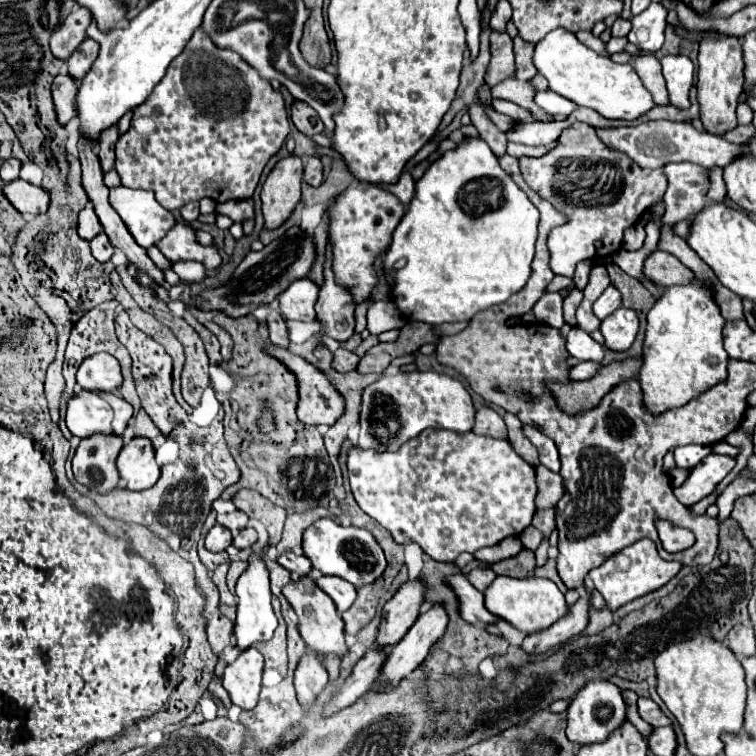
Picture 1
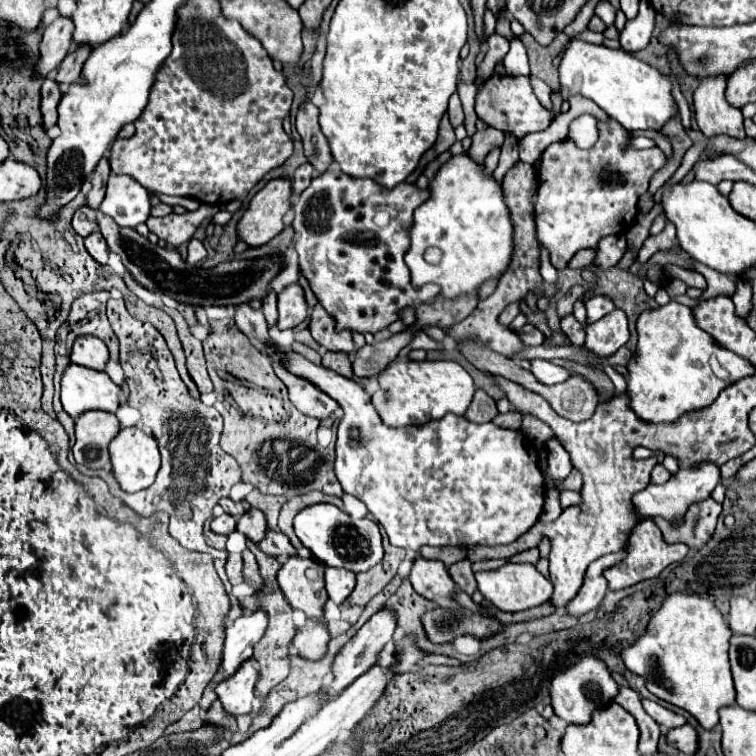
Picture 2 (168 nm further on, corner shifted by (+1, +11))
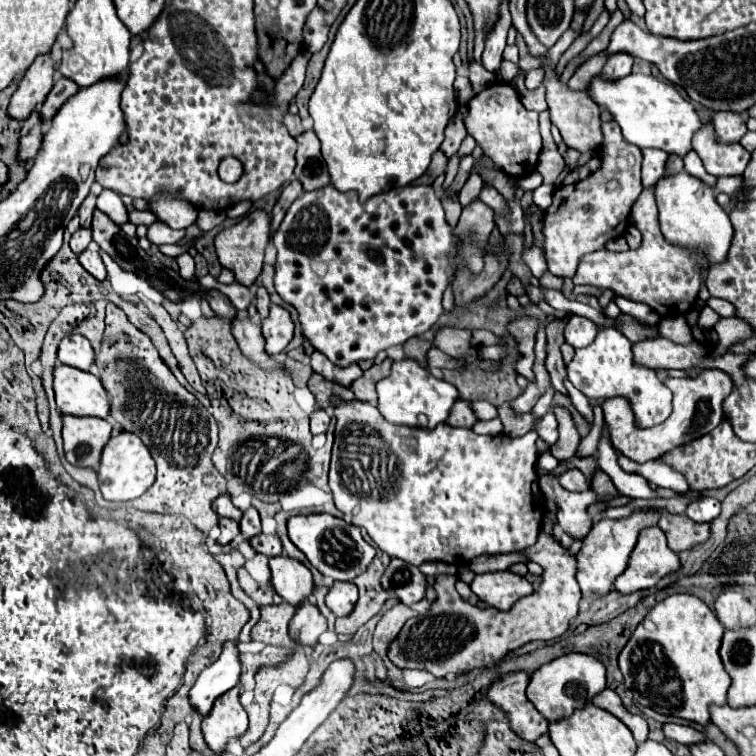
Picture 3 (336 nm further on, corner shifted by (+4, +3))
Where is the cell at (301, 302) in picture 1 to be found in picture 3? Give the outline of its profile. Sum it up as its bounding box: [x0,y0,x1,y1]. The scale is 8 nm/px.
[262,306,294,356]

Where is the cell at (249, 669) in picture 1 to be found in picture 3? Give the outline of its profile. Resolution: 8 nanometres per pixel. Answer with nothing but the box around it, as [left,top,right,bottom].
[202,688,248,754]

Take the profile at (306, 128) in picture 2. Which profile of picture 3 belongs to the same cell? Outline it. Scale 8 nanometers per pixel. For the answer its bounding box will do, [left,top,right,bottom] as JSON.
[296,130,328,190]

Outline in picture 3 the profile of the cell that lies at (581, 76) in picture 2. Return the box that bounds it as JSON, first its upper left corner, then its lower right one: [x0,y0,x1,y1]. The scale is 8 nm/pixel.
[588,74,704,158]

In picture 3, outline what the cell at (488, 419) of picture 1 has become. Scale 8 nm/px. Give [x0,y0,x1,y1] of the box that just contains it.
[446,400,476,428]

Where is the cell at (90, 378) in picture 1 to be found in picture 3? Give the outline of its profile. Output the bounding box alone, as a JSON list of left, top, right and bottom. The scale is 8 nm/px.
[58,334,94,370]

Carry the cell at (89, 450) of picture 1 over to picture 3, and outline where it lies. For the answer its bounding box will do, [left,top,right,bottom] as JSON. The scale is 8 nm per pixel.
[62,416,112,468]

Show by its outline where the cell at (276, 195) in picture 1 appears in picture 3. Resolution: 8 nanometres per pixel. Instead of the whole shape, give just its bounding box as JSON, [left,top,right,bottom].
[216,210,270,286]

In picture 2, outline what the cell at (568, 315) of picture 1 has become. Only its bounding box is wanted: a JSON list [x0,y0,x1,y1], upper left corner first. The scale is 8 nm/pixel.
[561,314,585,344]

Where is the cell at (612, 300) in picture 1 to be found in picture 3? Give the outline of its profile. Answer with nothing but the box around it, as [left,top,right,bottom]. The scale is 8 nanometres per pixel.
[564,316,596,348]

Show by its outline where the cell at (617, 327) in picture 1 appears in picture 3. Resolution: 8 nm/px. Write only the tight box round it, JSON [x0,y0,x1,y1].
[566,328,672,428]

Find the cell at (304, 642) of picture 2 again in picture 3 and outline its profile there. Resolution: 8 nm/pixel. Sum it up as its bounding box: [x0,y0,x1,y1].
[290,600,326,646]

